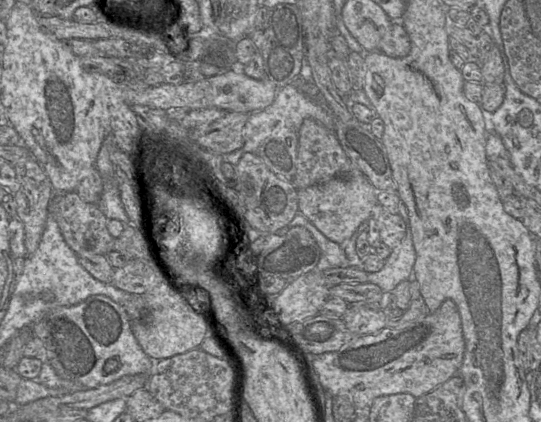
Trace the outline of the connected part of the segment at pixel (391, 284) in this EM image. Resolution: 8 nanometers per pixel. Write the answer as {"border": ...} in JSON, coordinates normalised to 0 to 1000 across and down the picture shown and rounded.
{"border":[[[756,536],[741,576],[725,592],[712,616],[710,633],[693,647],[682,647],[680,668],[699,675],[708,692],[726,692],[743,666],[762,659],[769,595]]]}

